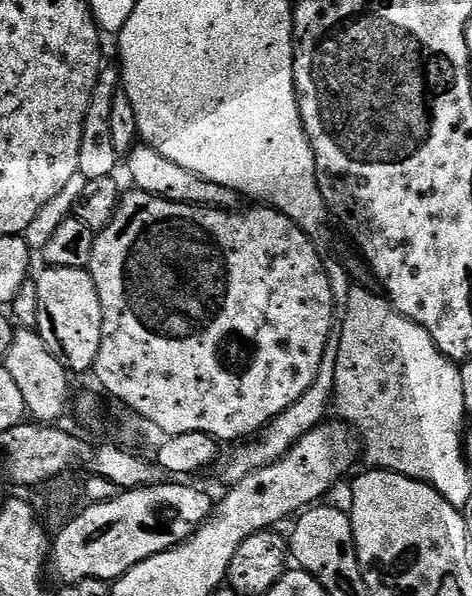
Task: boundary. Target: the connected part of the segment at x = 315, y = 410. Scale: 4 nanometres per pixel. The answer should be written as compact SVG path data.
M334 336L328 337L328 342L325 343L324 357L320 362L320 370L317 371L312 386L288 410L281 412L277 418L269 422L263 435L258 438L260 440L249 441L239 447L241 449L231 458L224 470L226 485L239 484L248 474L280 459L304 434L310 433L312 429L325 421L327 417L325 414L327 410L330 410L334 395L336 358L339 357L339 348L340 340L334 340Z

